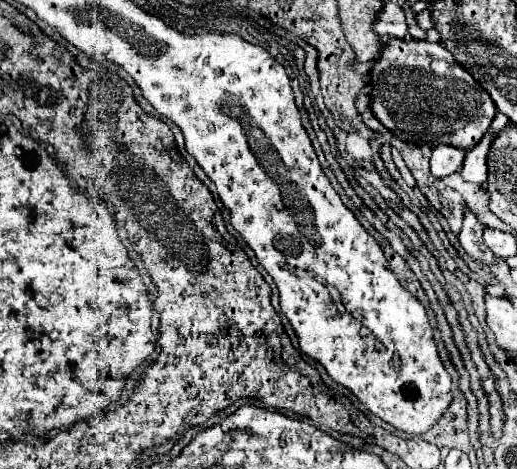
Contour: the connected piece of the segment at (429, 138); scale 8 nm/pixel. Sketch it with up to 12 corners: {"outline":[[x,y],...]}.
{"outline":[[387,37],[369,107],[401,141],[473,149],[495,105],[441,43]]}

